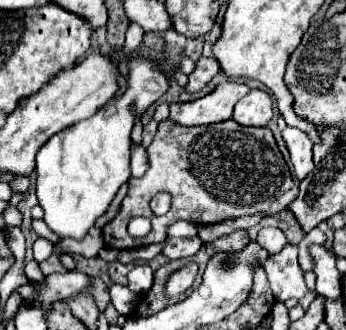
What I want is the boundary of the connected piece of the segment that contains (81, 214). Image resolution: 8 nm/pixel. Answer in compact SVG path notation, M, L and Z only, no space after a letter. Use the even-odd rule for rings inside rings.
M145 31L143 49L129 61L127 91L119 99L107 101L95 115L55 133L37 153L37 199L45 211L45 223L59 237L83 239L95 219L105 213L117 189L131 177L129 173L129 133L137 115L143 115L169 89L165 63L165 39L159 31ZM45 149L55 159L55 179L45 179Z

